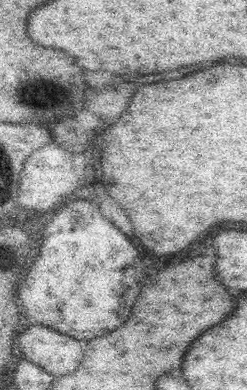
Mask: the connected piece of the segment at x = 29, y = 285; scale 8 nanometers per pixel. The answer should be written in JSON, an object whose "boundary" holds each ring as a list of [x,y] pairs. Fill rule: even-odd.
{"boundary":[[[72,200],[58,208],[46,224],[44,244],[20,284],[18,296],[32,322],[60,330],[76,340],[92,340],[122,326],[132,314],[146,276],[144,270],[136,246],[112,222],[102,218],[94,202]],[[78,308],[84,308],[84,312],[78,314]]]}

